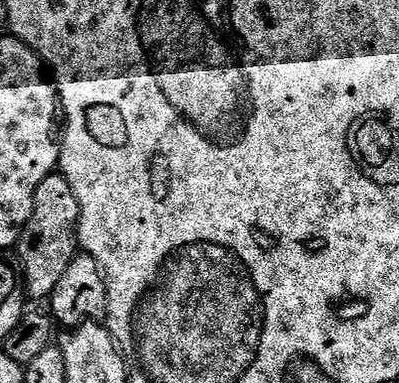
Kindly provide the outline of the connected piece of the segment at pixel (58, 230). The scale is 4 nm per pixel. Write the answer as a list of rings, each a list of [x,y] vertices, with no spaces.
[[[60,174],[44,178],[44,182],[36,186],[32,214],[16,245],[17,263],[20,265],[20,275],[27,293],[33,299],[35,296],[42,301],[52,295],[79,248],[78,203],[72,194],[72,186],[68,186],[68,182]]]

